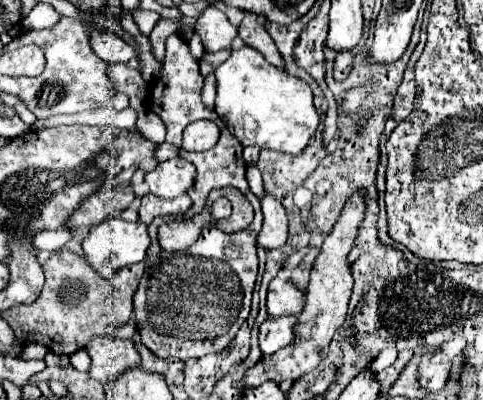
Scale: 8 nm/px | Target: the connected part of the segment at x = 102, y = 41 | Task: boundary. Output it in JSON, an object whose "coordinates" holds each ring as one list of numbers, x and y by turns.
{"coordinates":[[93,32,89,34,89,42,91,48,97,52,97,56,101,56,101,60,105,62,129,62,131,58,137,56,135,46,127,44,121,36,113,34,113,32]]}

